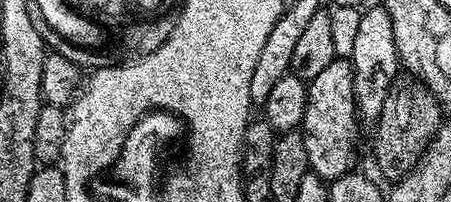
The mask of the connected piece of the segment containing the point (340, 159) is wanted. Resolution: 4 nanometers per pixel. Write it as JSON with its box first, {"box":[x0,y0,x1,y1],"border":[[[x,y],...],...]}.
{"box":[302,57,362,180],"border":[[[336,57],[319,76],[307,83],[308,99],[302,123],[308,168],[318,177],[331,180],[349,173],[356,162],[356,141],[362,122],[357,115],[354,94],[355,73],[351,61]]]}

